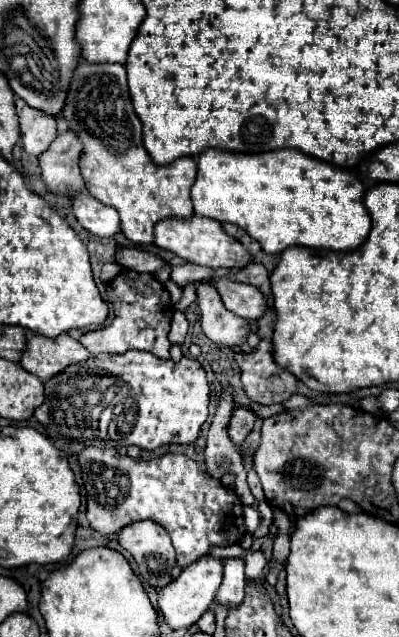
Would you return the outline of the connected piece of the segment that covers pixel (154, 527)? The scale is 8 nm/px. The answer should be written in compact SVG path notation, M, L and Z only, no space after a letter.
M150 519L126 525L118 533L118 541L138 563L138 573L144 581L158 589L168 585L176 565L176 553L162 525Z

